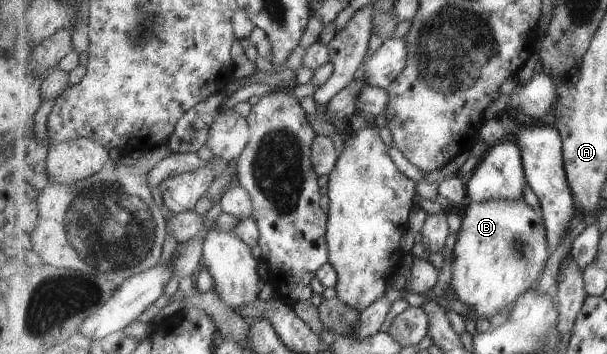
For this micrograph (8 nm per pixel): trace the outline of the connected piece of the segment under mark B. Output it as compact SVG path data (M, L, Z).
M524 199L471 202L464 211L461 226L456 233L451 279L451 287L454 287L457 300L468 307L466 318L472 319L478 327L481 327L494 315L509 310L520 295L524 295L540 281L546 261L554 251L555 248L552 248L548 241L548 229L541 208L530 207Z

